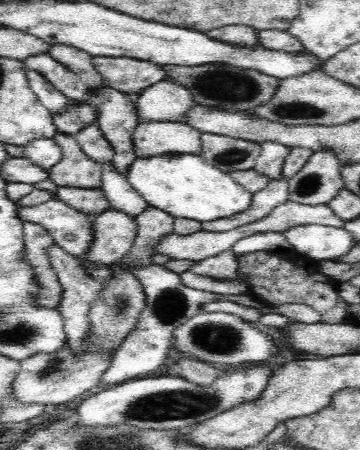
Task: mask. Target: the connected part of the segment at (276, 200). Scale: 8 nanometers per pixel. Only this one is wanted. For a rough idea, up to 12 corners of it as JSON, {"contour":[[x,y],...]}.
{"contour":[[287,178],[252,193],[231,217],[204,221],[201,230],[227,231],[260,220],[289,201]]}

